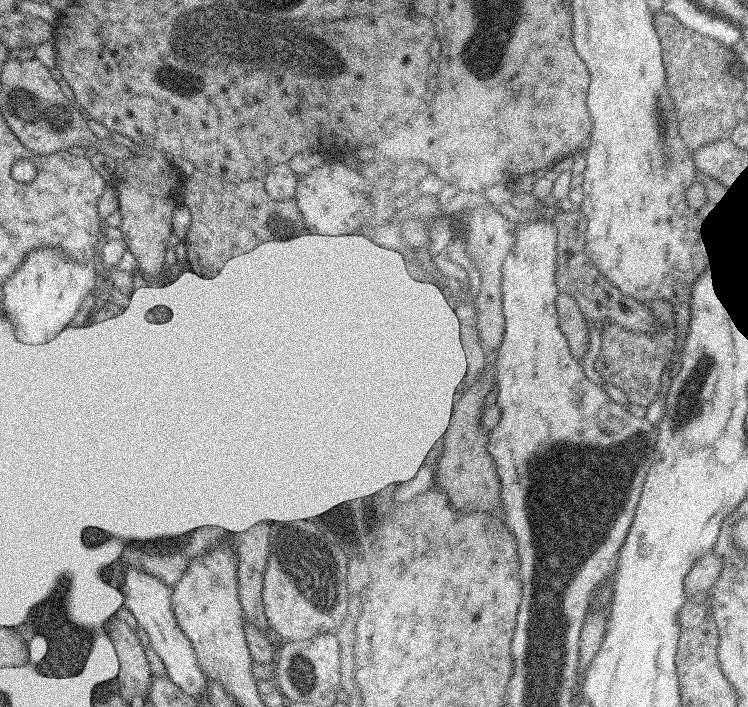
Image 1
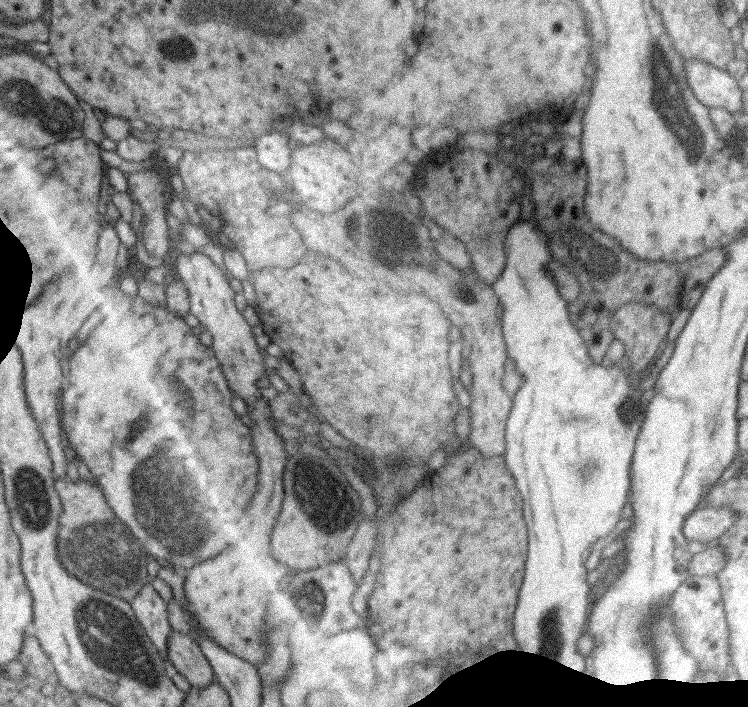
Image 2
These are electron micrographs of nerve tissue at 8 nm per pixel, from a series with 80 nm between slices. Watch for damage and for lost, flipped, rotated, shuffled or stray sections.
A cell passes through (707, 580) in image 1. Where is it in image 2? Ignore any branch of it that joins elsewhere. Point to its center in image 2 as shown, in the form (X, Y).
(705, 525)

